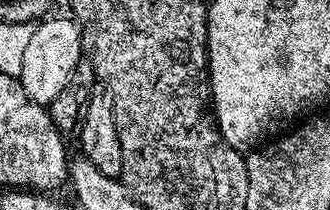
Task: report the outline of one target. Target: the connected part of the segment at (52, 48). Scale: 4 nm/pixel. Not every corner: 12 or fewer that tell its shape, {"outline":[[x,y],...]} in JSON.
{"outline":[[40,21],[17,76],[50,104],[85,54],[78,21]]}

